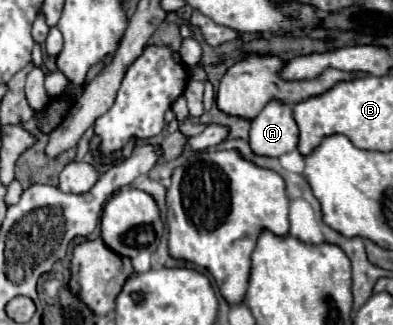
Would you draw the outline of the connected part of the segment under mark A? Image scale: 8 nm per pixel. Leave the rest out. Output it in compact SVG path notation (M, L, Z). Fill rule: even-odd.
M272 99L256 119L252 119L250 145L258 155L284 155L298 145L298 125L292 117L292 105Z

